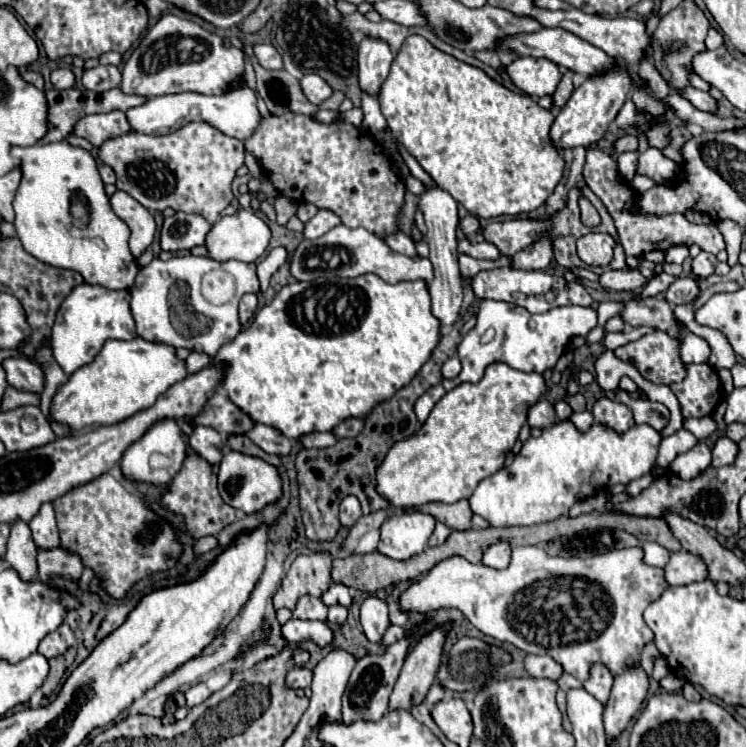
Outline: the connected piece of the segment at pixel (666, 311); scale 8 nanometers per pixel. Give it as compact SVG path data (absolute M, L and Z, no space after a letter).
M647 297L647 299L629 299L625 301L619 317L625 325L631 327L659 327L661 331L669 333L671 337L681 335L683 331L677 327L677 319L669 307L669 303L661 297Z

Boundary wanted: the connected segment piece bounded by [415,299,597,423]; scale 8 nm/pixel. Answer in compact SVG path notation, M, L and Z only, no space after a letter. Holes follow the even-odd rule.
M485 299L481 301L479 313L477 313L477 325L461 339L457 353L459 361L463 365L461 373L453 379L445 379L441 385L431 387L427 393L423 393L415 403L415 415L419 423L425 423L429 417L433 405L451 389L455 389L461 383L477 383L483 377L483 371L491 363L507 363L509 367L517 371L535 371L545 373L547 369L553 369L557 359L563 355L565 347L571 343L577 335L587 335L597 325L597 311L595 307L581 307L581 305L567 305L551 309L549 313L531 315L527 309L521 309L519 305L509 305L505 301L493 301ZM493 329L495 337L489 343L481 343L481 335Z

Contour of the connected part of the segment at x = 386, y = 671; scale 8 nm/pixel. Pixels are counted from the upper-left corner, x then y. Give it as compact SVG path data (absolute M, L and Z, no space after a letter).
M413 631L411 635L405 635L401 641L397 641L395 645L387 647L385 655L365 655L363 659L357 661L347 689L343 693L343 721L345 725L351 725L353 721L365 719L365 721L379 721L385 713L387 713L387 705L389 705L389 695L393 691L393 685L401 673L405 655L411 647L411 643L417 639L417 631Z

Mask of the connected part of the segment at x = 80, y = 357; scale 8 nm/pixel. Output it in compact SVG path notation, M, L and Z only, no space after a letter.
M83 283L71 291L57 312L57 321L51 329L53 357L61 369L71 375L79 367L91 363L107 339L133 339L135 321L129 311L129 293L111 291L101 285Z

